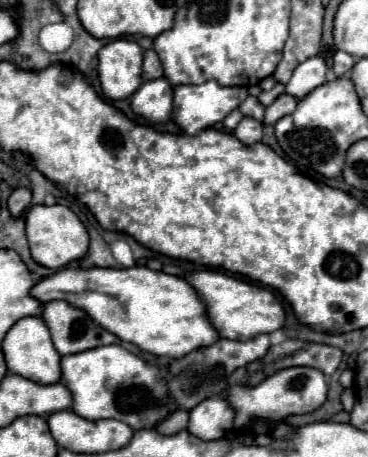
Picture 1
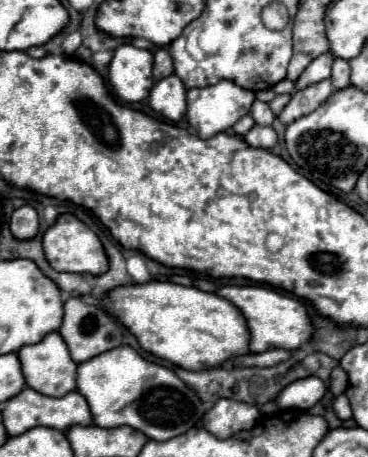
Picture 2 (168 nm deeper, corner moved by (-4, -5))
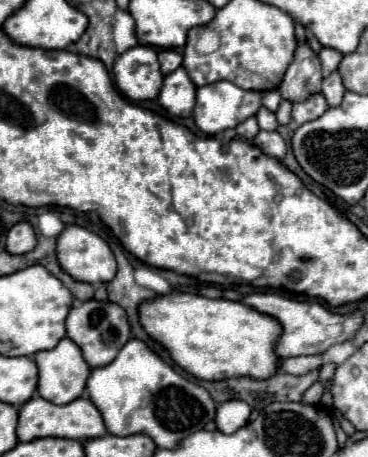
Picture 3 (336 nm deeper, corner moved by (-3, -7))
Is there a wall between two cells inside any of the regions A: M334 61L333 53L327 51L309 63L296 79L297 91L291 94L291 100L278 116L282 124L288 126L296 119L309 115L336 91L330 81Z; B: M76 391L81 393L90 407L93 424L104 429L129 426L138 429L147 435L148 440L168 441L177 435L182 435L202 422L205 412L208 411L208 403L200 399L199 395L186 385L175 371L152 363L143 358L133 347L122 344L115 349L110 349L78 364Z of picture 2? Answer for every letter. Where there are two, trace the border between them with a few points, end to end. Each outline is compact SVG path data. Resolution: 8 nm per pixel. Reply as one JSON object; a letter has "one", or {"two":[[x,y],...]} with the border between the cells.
{"A":{"two":[[329,78],[312,82],[297,90]]},"B":"one"}

